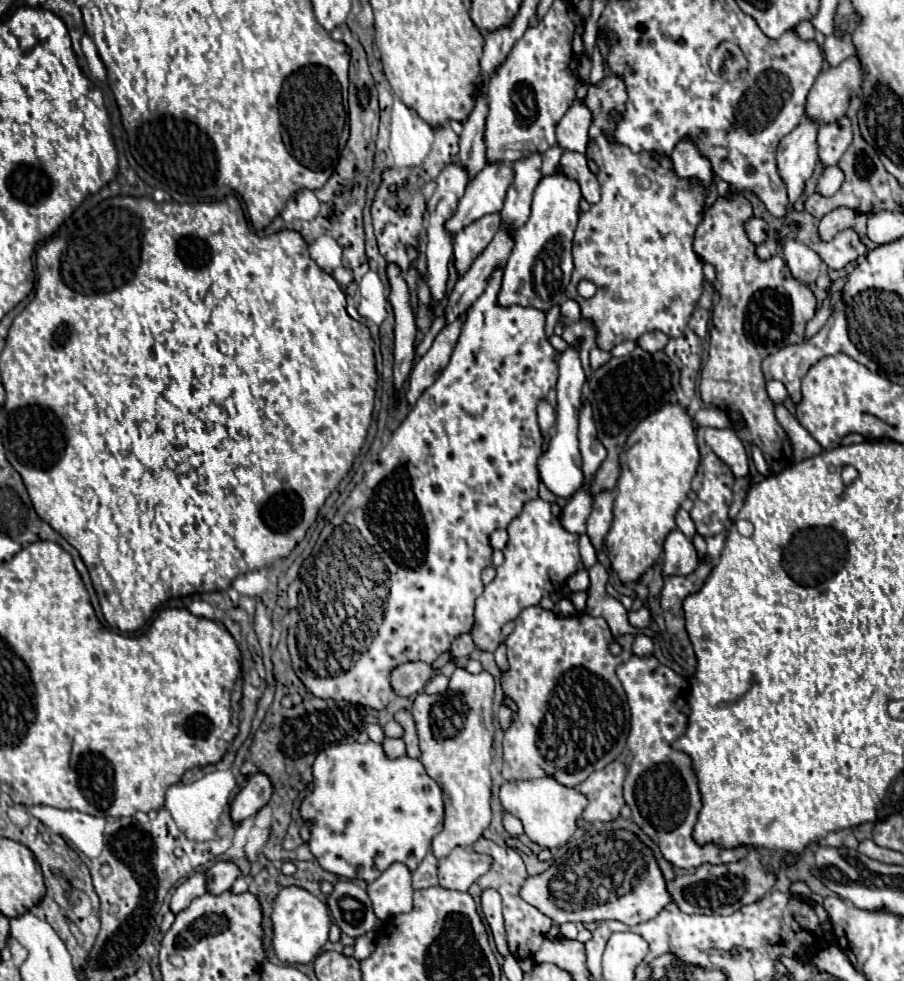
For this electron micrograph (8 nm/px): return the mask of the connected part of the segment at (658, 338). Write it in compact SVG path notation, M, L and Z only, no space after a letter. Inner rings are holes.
M649 331L649 333L641 335L637 343L639 343L641 349L645 349L649 353L655 353L655 351L661 351L667 345L667 341L669 341L669 337L665 333L661 333L661 331Z

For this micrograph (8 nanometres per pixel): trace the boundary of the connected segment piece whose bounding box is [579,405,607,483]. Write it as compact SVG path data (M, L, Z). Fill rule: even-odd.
M585 405L581 409L581 417L579 417L579 449L581 449L581 457L583 457L585 483L589 483L589 479L593 479L593 471L597 471L597 467L603 463L603 459L607 455L605 447L597 439L597 429L591 419L589 405Z

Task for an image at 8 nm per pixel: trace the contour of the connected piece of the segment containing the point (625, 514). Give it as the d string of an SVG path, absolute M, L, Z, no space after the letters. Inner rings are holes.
M667 403L659 407L655 413L647 415L629 435L625 443L625 451L621 451L621 473L615 489L615 503L613 503L613 523L605 537L605 545L611 551L611 567L617 571L623 583L637 581L649 565L659 557L663 551L663 541L669 531L675 529L675 513L681 503L687 499L691 489L691 479L695 477L697 463L701 455L697 449L695 439L695 423L689 417L687 409L679 403Z

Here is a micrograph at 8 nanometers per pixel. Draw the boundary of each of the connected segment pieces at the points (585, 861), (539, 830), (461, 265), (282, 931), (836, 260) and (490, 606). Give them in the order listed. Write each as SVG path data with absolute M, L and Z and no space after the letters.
M605 831L603 837L591 837L581 847L573 847L565 857L553 861L553 865L533 877L527 877L521 887L521 897L539 909L555 923L599 923L599 921L621 921L627 925L639 925L653 919L667 903L669 893L665 891L665 879L657 867L657 861L633 833L629 831Z
M529 779L521 783L503 783L499 799L505 811L521 819L527 837L539 847L549 849L565 845L569 841L569 837L577 829L577 819L587 807L585 795L581 795L577 789L561 787L561 783L557 783L555 779Z
M497 213L485 215L465 227L465 231L457 233L453 239L453 257L455 257L455 269L459 277L463 277L473 261L487 249L495 233L499 231L501 217Z
M297 885L283 887L277 897L271 903L271 921L273 921L273 939L271 945L275 949L275 955L279 961L289 965L299 963L311 963L327 943L329 935L329 913L327 905L321 903L315 895L311 895L307 889L301 889Z
M845 229L841 231L837 237L833 237L829 243L817 241L815 245L811 245L819 257L835 271L841 271L843 267L847 267L849 263L855 263L859 257L865 257L869 247L865 245L865 241L857 235L857 231L853 229Z
M543 499L525 503L521 515L509 523L507 533L509 541L503 549L505 561L495 567L495 579L485 585L483 595L475 603L475 627L471 631L477 649L491 653L501 643L499 633L507 621L513 621L525 607L539 605L551 591L559 591L567 577L583 569L577 545L579 537L561 527L559 519L551 513L551 505Z

